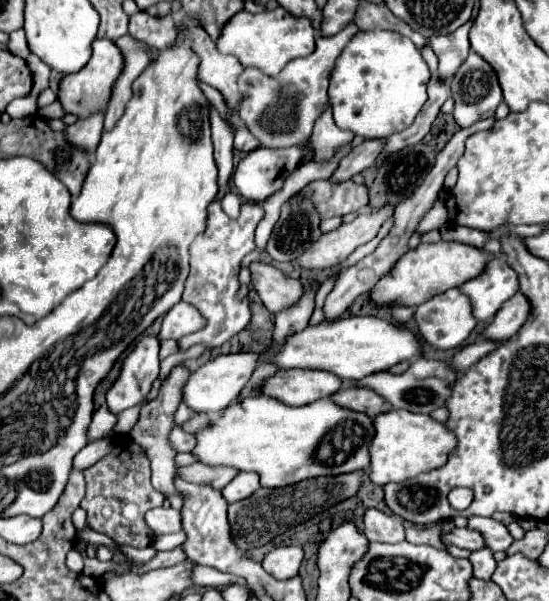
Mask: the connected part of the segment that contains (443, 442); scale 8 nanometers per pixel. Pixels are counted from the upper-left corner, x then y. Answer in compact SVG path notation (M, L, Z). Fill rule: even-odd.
M390 410L386 414L378 414L374 420L374 428L376 436L370 446L370 478L374 484L380 486L416 478L422 472L442 468L448 462L450 452L458 444L458 440L454 440L454 432L446 430L444 424L436 422L428 414L414 414L408 410Z

